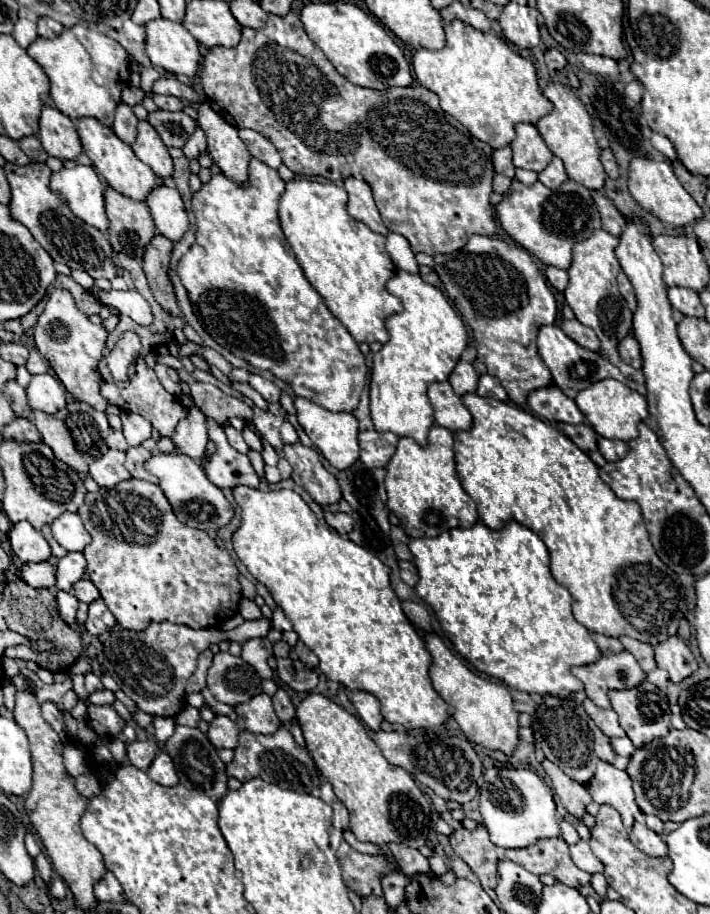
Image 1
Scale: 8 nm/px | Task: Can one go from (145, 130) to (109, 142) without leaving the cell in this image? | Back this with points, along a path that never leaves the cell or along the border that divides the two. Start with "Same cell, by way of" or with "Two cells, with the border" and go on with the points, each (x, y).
Two cells, with the border (131, 146), (135, 155), (143, 163), (149, 165), (153, 173), (161, 181)

